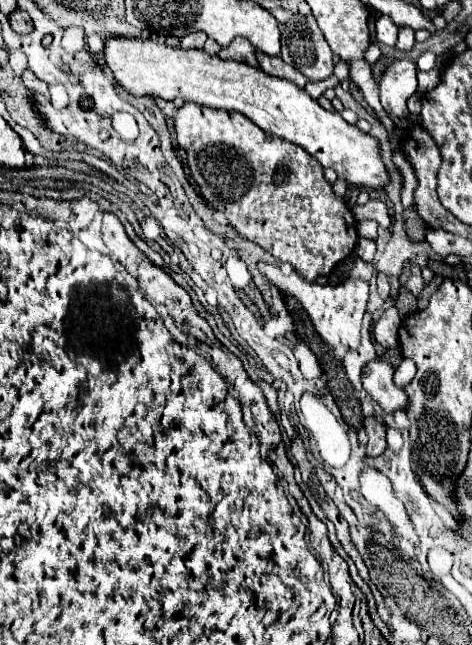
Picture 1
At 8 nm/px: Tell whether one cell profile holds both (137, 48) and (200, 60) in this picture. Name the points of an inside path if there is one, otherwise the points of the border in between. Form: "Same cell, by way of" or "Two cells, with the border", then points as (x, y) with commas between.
Same cell, by way of (165, 65)

